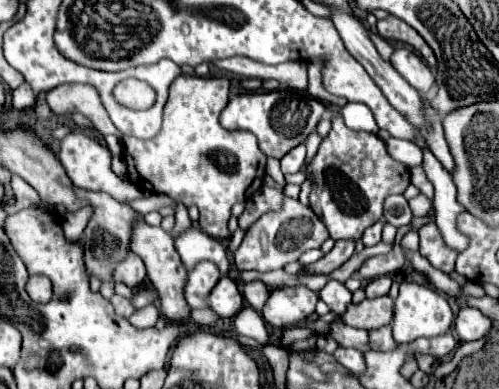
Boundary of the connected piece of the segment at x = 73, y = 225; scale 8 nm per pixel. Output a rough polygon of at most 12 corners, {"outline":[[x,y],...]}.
{"outline":[[90,211],[78,217],[66,215],[62,223],[64,237],[72,243],[82,239]]}

